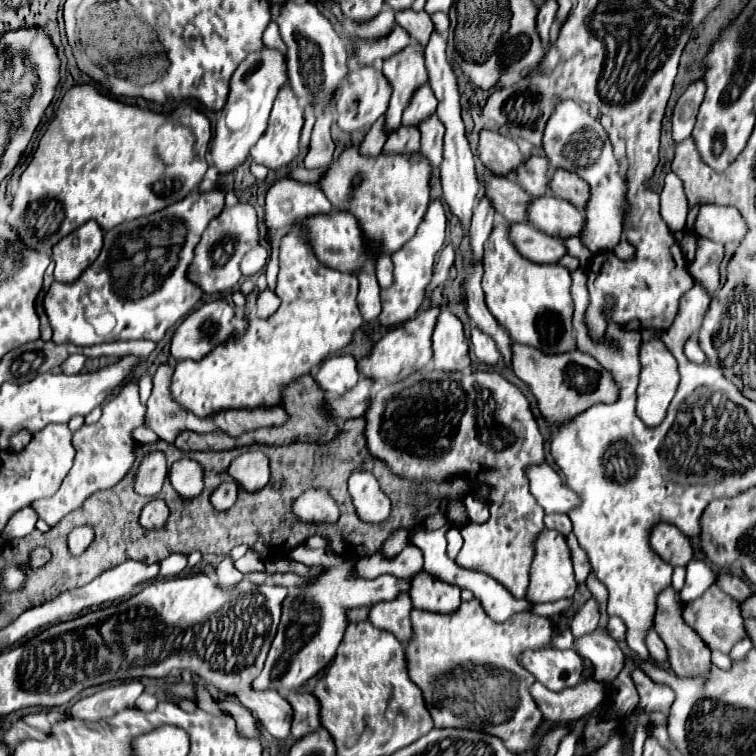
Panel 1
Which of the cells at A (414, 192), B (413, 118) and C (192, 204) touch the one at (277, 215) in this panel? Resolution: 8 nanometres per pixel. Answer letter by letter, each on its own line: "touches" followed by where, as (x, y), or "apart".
A: touches (325, 195)
B: apart
C: apart

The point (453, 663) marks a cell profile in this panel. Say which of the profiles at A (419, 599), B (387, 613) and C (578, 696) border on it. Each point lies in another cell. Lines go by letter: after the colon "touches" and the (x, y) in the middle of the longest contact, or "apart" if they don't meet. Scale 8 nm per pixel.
A: touches (438, 612)
B: touches (412, 627)
C: touches (535, 702)

